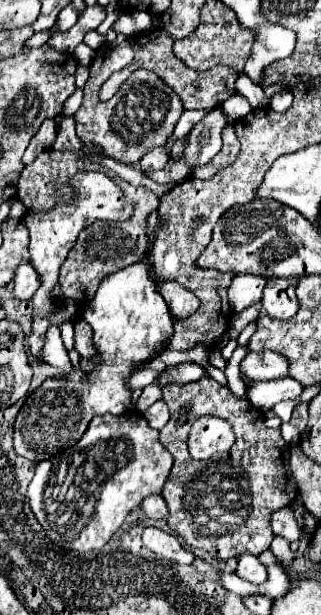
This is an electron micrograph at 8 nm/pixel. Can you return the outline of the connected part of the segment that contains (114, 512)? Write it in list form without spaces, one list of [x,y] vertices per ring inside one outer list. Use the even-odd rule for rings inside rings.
[[[128,411],[116,417],[94,417],[90,429],[86,429],[74,447],[36,465],[36,473],[28,485],[28,503],[42,529],[52,535],[54,545],[80,553],[98,551],[144,497],[162,491],[170,469],[172,455],[162,447],[158,431],[146,423],[142,413]],[[86,461],[90,473],[84,475]]]

